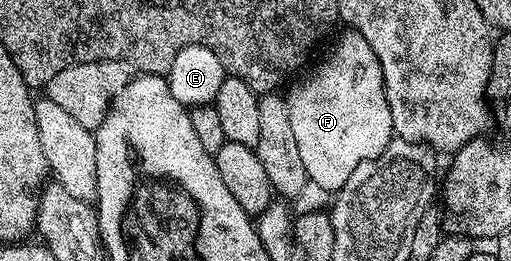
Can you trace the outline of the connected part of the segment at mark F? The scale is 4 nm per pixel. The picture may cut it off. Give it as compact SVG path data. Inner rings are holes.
M348 30L345 33L337 42L332 57L309 80L294 85L286 92L290 127L294 130L302 166L306 166L309 180L318 182L318 186L333 194L339 192L342 186L346 186L346 178L354 174L359 164L381 156L386 146L394 139L390 106L386 102L378 54L374 54L370 42L366 42L366 38L362 38L360 32Z

